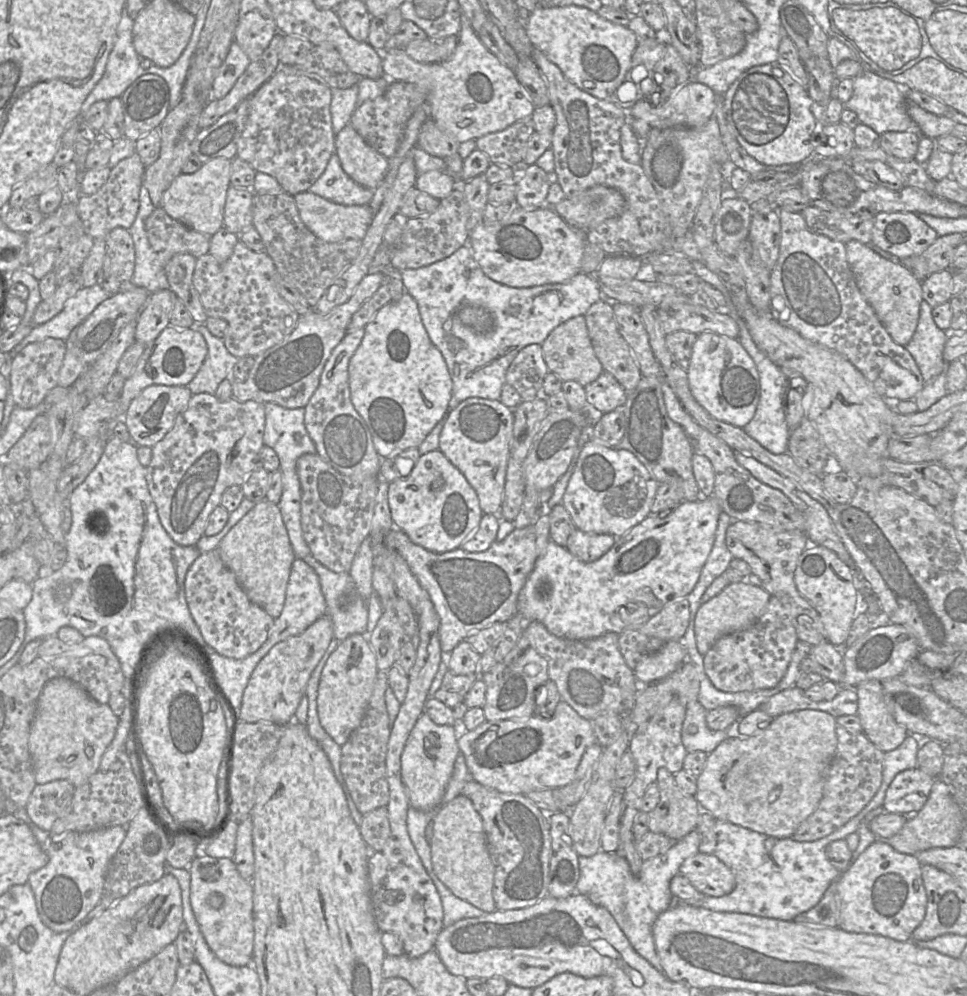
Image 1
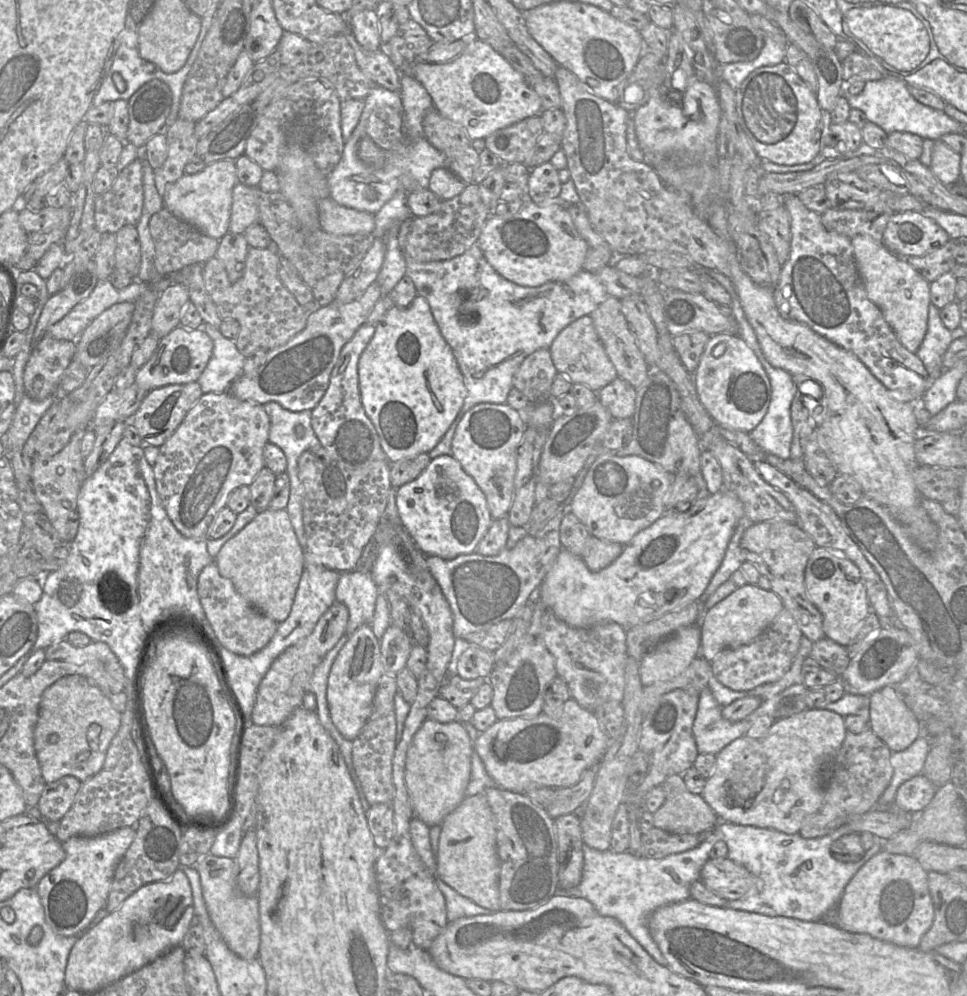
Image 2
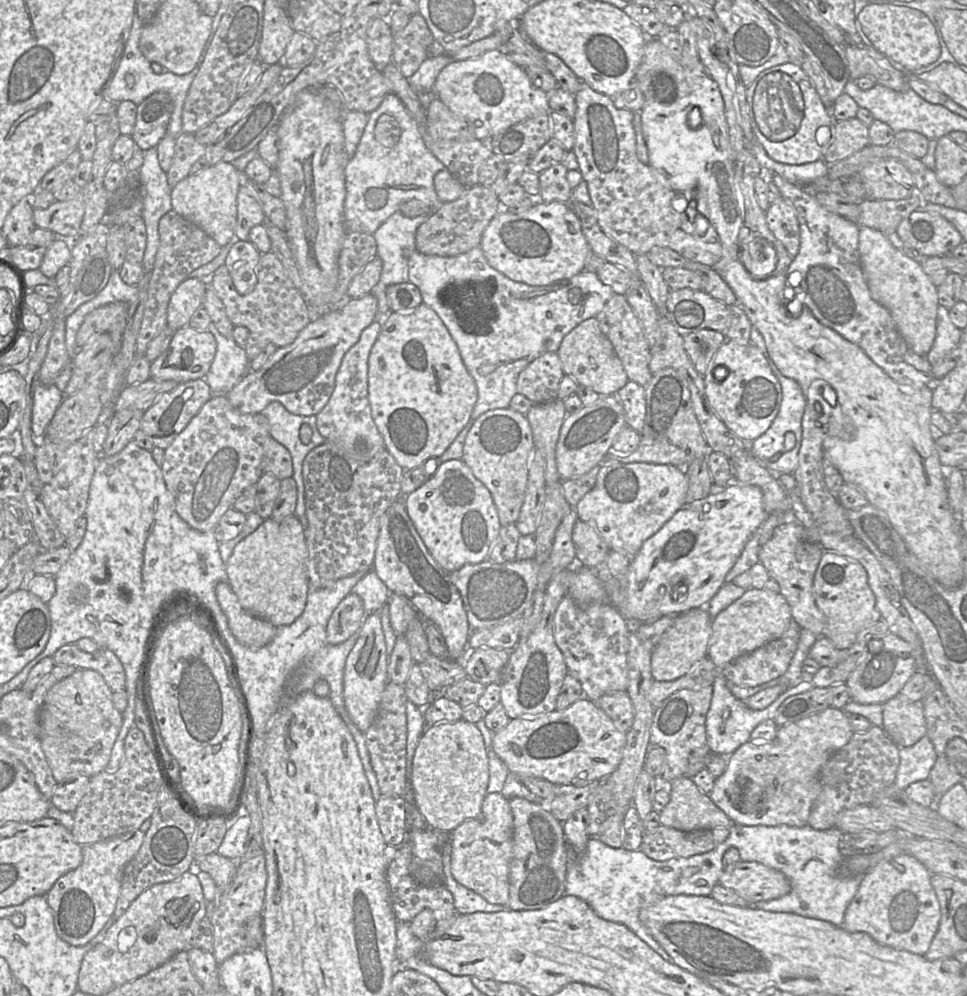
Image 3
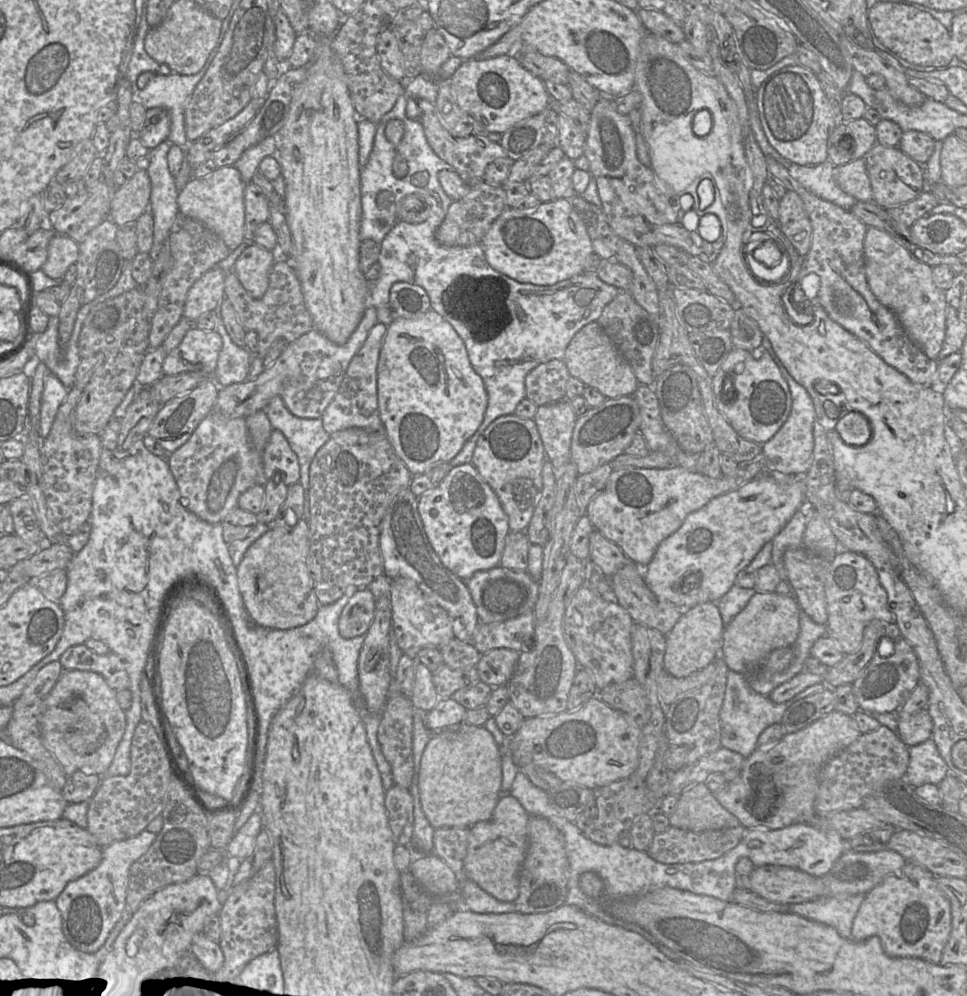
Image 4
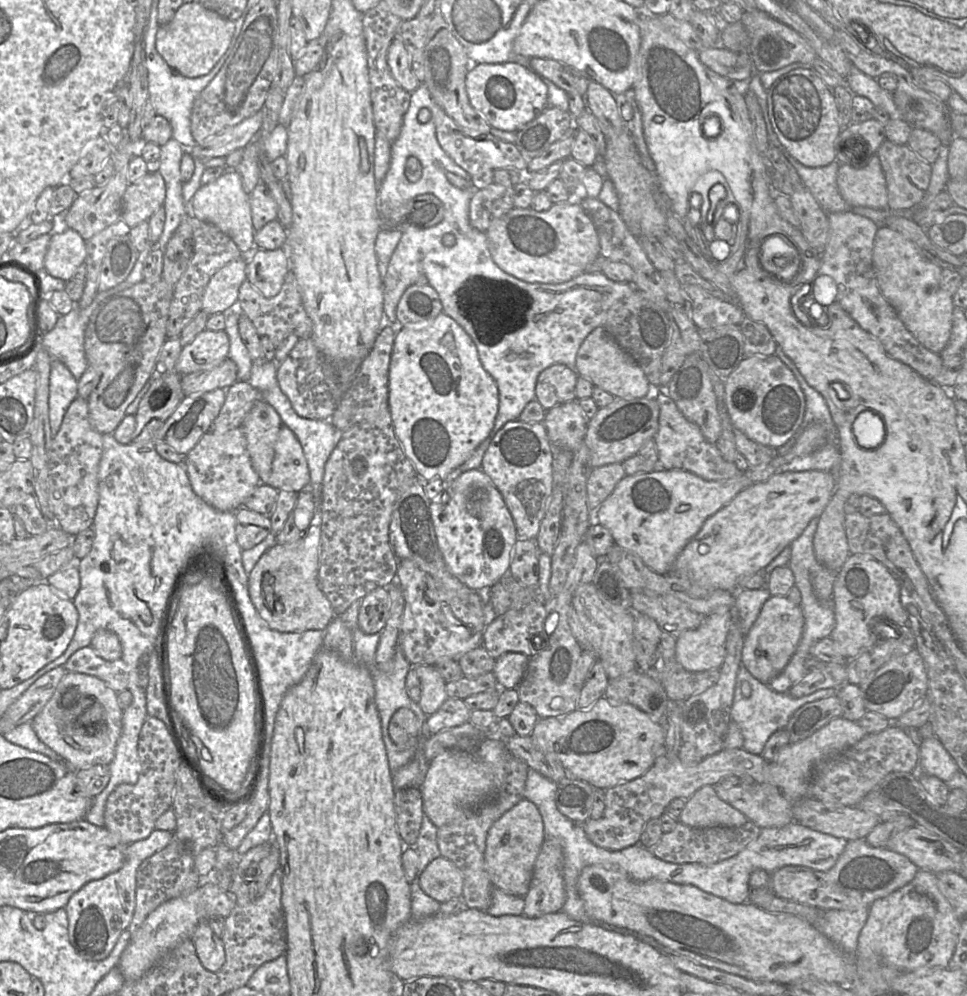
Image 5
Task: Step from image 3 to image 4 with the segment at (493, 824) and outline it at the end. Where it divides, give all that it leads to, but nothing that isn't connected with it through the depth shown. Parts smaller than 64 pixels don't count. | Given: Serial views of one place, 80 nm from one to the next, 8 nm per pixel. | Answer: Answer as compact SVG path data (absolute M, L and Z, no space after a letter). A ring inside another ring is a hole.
M502 794L491 819L468 828L468 847L463 864L466 877L503 902L514 902L519 895L519 875L527 851L529 818L529 813L516 798Z

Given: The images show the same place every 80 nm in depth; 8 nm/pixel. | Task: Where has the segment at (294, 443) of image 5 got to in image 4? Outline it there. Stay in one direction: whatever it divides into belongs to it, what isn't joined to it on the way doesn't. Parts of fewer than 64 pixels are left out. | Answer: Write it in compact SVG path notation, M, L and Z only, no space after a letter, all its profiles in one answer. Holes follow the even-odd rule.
M272 430L263 451L263 472L268 480L283 482L286 486L299 483L298 457L278 430Z

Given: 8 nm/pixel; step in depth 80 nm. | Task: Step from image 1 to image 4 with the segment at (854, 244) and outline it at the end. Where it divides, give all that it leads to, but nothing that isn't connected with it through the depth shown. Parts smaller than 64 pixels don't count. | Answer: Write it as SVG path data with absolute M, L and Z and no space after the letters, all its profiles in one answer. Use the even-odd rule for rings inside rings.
M867 227L863 251L867 284L875 298L895 314L910 340L928 358L936 360L945 337L947 302L945 291L939 289L933 281L932 267L913 258L909 251L897 243L887 232L874 227Z

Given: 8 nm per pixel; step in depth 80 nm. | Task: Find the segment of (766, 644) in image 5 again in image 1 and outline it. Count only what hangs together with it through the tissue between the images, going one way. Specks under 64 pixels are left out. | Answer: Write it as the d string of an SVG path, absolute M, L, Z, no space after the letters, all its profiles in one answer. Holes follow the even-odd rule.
M739 582L728 584L717 596L701 604L694 620L697 650L704 656L721 637L751 626L760 616L771 595L762 587Z

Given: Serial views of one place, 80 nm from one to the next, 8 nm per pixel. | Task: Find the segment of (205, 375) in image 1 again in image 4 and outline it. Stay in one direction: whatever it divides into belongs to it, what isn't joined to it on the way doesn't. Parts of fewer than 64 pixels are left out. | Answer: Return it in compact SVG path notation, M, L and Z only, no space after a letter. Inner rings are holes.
M221 318L215 331L221 335L223 345L212 378L219 387L244 382L248 378L251 353L232 341Z

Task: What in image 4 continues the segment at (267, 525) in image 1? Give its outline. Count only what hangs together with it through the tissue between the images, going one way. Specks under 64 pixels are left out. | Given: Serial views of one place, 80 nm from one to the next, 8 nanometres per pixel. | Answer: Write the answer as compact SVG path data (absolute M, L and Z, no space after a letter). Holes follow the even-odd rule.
M300 519L289 531L273 529L259 537L237 566L237 578L245 608L262 627L291 629L309 623L321 606L308 569L309 524Z

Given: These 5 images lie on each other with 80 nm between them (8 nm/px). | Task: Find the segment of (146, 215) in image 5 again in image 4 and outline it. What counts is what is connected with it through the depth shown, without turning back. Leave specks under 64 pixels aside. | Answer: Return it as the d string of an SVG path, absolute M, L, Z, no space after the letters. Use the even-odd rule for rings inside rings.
M138 170L136 174L126 183L116 189L111 202L110 219L118 226L135 221L149 210L151 195L151 181L147 170Z

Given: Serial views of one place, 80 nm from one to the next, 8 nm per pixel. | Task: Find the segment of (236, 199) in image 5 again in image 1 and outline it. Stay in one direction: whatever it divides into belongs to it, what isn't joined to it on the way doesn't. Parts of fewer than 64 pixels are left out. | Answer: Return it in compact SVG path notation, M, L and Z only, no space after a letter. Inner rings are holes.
M214 158L192 174L180 174L164 192L161 208L175 220L207 236L224 226L224 207L230 187L231 160Z

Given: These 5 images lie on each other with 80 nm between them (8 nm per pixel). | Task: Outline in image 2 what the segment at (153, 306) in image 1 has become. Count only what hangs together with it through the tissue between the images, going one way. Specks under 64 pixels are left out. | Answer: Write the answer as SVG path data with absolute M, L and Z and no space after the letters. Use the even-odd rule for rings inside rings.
M181 283L163 290L153 312L152 334L161 339L180 326L181 310L189 302L188 289Z

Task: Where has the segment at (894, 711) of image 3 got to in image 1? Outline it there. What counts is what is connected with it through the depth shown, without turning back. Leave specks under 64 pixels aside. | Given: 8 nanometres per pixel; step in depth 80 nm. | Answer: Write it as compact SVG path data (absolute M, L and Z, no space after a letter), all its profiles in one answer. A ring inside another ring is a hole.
M864 681L854 688L858 696L858 712L863 733L884 753L896 749L909 735L894 719L884 698L882 682Z

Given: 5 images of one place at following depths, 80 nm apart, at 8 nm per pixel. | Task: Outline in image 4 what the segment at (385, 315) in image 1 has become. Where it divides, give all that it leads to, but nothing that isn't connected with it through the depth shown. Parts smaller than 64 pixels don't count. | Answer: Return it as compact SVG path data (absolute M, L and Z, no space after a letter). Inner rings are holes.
M434 310L416 318L395 318L387 326L377 364L377 397L388 440L413 476L452 460L479 429L488 402L483 381L470 362L463 340Z

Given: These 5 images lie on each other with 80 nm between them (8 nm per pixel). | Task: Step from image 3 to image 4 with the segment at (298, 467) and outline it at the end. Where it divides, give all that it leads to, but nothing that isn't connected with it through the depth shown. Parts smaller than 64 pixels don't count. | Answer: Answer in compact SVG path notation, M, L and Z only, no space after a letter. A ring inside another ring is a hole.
M273 397L265 413L273 430L280 431L298 457L300 466L299 483L304 490L304 512L302 519L309 521L309 468L317 451L329 440L330 434L323 427L321 418L305 419L294 416L284 401Z

